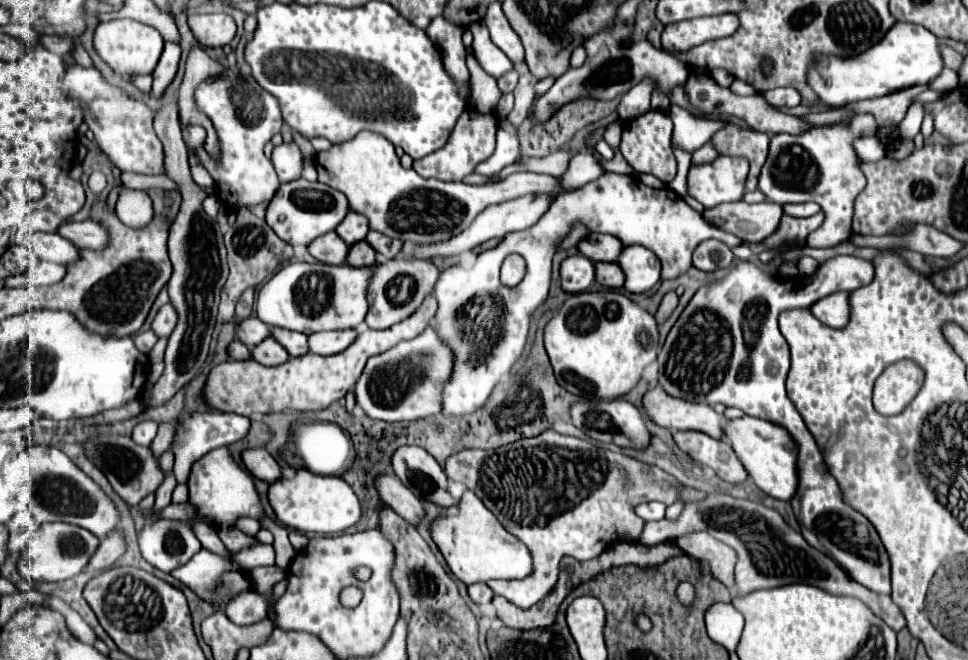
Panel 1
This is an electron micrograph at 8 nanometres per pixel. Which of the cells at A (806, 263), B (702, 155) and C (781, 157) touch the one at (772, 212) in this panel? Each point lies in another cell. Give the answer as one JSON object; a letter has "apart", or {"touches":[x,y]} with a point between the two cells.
{"A":"apart","B":"apart","C":{"touches":[773,202]}}

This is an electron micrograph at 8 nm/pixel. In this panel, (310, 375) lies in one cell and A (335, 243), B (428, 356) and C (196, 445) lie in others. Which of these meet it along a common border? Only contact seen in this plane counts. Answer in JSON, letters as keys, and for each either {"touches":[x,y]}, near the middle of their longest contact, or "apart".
{"A":"apart","B":{"touches":[385,351]},"C":{"touches":[233,412]}}

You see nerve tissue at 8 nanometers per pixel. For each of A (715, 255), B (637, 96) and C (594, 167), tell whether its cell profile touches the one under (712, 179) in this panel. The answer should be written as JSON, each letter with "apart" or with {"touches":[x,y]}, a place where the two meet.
{"A":"apart","B":"apart","C":"apart"}

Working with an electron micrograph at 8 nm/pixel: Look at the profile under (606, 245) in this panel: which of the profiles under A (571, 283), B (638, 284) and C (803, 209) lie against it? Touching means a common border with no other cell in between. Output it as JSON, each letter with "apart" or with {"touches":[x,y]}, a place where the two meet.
{"A":{"touches":[587,257]},"B":{"touches":[620,254]},"C":"apart"}

